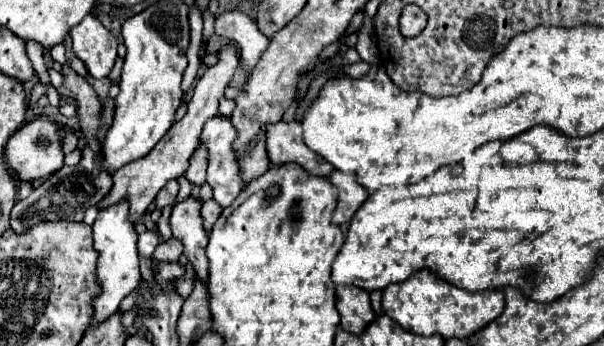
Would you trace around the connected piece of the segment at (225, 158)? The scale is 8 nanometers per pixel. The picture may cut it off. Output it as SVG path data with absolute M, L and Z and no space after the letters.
M214 116L204 124L200 134L200 146L208 150L208 184L212 186L214 200L226 208L242 190L242 178L232 150L234 126L224 116Z

